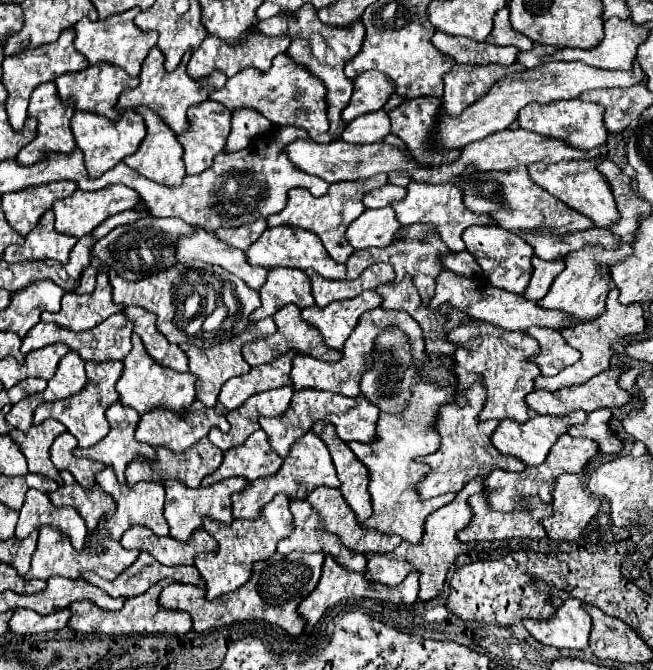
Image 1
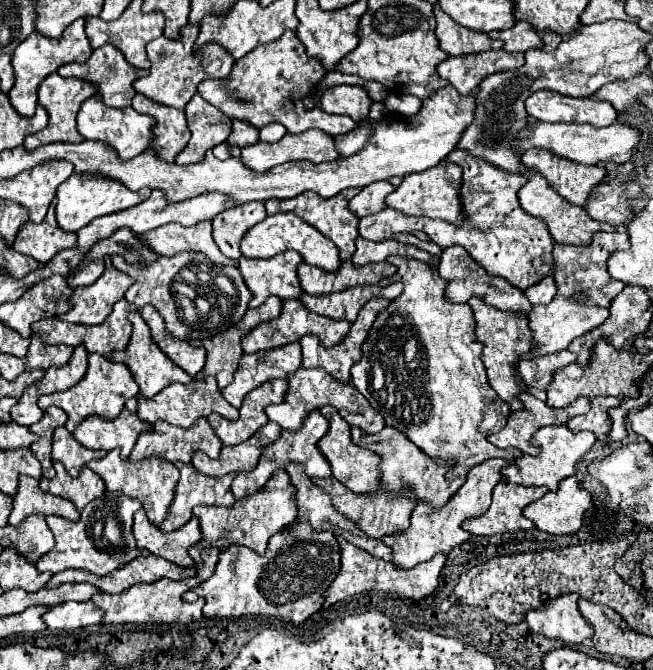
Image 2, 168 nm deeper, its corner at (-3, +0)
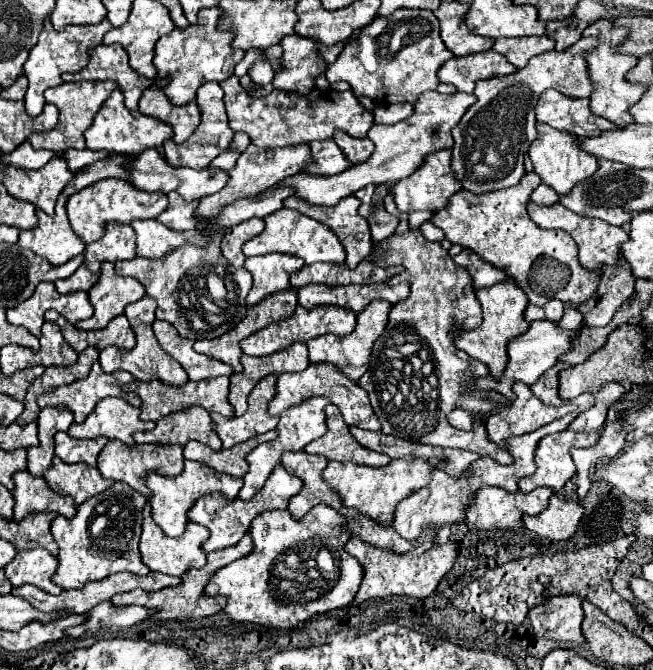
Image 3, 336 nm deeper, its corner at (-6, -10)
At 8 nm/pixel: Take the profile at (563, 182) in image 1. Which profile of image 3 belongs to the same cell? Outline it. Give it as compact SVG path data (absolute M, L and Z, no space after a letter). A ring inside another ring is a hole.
M538 124L536 128L538 128L538 138L532 142L528 156L532 160L534 172L542 178L544 184L554 188L558 196L570 194L570 190L574 186L578 186L580 182L584 182L596 174L596 170L598 170L596 160L592 160L592 156L584 156L584 152L580 152L580 148L576 148L576 144L572 144L572 140L576 140L576 136L548 128L546 124Z

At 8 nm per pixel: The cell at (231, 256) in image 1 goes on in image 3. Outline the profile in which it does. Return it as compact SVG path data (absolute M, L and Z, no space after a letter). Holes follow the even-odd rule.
M134 220L130 224L136 232L136 254L142 258L162 258L168 252L190 244L198 246L198 248L206 248L210 244L210 240L202 234L196 234L194 230L188 232L172 232L164 226L160 226L160 222L156 220Z

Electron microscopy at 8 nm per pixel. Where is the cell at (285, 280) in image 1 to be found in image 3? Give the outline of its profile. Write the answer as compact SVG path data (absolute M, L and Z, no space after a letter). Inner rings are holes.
M268 254L258 258L248 258L244 268L252 274L254 284L246 298L246 306L252 308L264 298L292 288L290 276L298 272L302 266L304 266L302 258L288 256L288 254Z

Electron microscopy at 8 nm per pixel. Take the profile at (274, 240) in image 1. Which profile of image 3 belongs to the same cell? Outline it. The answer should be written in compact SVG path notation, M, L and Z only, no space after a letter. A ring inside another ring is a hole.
M278 210L278 212L272 212L270 216L266 216L264 220L266 220L264 232L260 236L254 236L252 240L248 240L242 248L242 252L248 258L250 256L264 256L264 254L272 254L272 252L282 252L282 254L298 256L306 264L314 264L314 262L344 264L346 252L344 252L342 244L338 242L336 234L330 232L324 224L320 224L320 222L300 214L296 210Z

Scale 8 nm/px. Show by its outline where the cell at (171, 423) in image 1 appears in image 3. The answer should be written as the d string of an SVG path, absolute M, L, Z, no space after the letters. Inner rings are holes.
M220 376L220 378L212 378L212 380L186 382L182 388L164 388L164 384L156 384L152 380L148 384L144 384L144 382L132 384L132 390L136 390L136 394L140 394L140 398L142 398L142 414L140 414L142 420L156 422L162 416L182 412L182 410L188 410L192 406L202 406L208 412L216 412L216 414L222 414L224 418L232 418L234 408L228 402L228 382L230 382L228 376Z

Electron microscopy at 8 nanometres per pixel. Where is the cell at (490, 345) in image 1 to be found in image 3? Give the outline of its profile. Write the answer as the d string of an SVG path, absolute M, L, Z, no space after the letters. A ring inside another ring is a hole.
M508 278L504 284L494 284L490 288L482 288L476 292L478 302L482 306L482 324L472 332L462 332L460 336L454 336L454 344L458 350L464 350L468 356L484 362L492 374L494 380L500 380L504 374L504 368L508 364L508 342L528 330L528 322L524 318L524 310L528 306L526 294L514 284L512 278Z

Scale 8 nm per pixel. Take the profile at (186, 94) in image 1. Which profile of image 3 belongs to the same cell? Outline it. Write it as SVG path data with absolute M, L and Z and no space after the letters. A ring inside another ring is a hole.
M220 8L202 10L198 12L198 24L188 26L184 30L174 28L168 36L162 36L156 42L156 54L154 54L152 64L158 76L154 78L154 84L160 86L162 80L168 78L162 90L174 106L188 106L196 98L196 90L204 82L210 82L210 80L222 82L224 78L234 74L234 66L242 60L244 52L232 52L230 48L232 36L216 28L218 18L220 18Z

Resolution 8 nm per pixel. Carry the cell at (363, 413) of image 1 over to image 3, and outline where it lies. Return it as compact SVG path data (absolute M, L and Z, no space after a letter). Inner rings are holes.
M310 364L304 372L296 372L296 374L280 374L278 376L278 384L276 384L276 398L272 400L268 414L270 416L282 416L284 410L302 404L308 398L316 398L316 396L324 396L328 398L334 406L340 408L344 422L348 426L358 426L364 430L381 431L381 424L368 402L366 392L352 380L348 380L346 376L342 376L342 372L338 368L332 368L332 364Z

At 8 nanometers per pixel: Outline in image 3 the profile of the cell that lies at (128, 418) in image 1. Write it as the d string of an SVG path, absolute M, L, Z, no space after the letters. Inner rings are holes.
M104 398L96 404L86 422L72 424L68 434L76 440L94 440L104 436L110 440L122 440L124 444L134 444L134 432L146 432L152 428L154 422L140 420L140 408L134 408L120 398Z

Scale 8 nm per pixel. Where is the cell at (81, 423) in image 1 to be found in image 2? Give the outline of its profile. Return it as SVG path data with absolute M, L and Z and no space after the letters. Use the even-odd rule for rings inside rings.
M89 354L89 368L87 368L87 374L83 376L83 380L77 382L77 386L73 386L69 390L41 396L39 408L41 410L47 410L49 406L63 408L69 414L69 420L65 426L73 432L77 428L77 424L91 414L99 414L103 418L117 418L119 410L125 406L125 402L137 394L139 394L137 382L133 382L133 374L129 374L129 368L125 364L113 364L107 358L103 358L101 354Z

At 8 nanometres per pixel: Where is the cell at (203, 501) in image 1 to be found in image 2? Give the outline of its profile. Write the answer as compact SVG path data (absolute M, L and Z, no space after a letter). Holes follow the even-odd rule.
M175 462L175 466L181 470L181 478L175 486L175 496L169 506L169 514L165 522L161 522L159 526L163 532L177 530L185 522L189 522L191 510L197 504L227 506L227 508L235 504L235 496L231 492L231 482L235 474L227 474L221 478L205 478L197 474L197 468L193 464Z

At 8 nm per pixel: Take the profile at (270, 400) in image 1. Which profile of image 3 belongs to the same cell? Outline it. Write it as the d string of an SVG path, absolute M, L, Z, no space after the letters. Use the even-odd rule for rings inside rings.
M266 376L266 380L260 380L260 384L256 384L256 388L250 392L248 410L244 416L224 418L220 414L212 414L214 432L220 436L222 448L232 448L244 440L274 430L278 418L268 416L268 404L274 396L276 396L276 378Z

